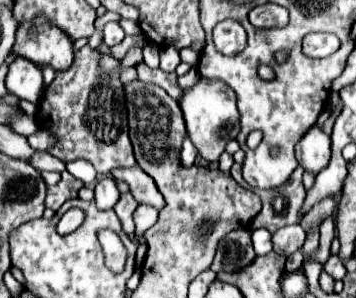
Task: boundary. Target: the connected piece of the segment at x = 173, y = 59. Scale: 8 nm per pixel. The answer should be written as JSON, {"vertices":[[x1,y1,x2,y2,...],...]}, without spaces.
{"vertices":[[166,47,160,51,160,69,166,71,166,73,172,73,176,71,176,67,182,63,180,59,180,53,176,47]]}

